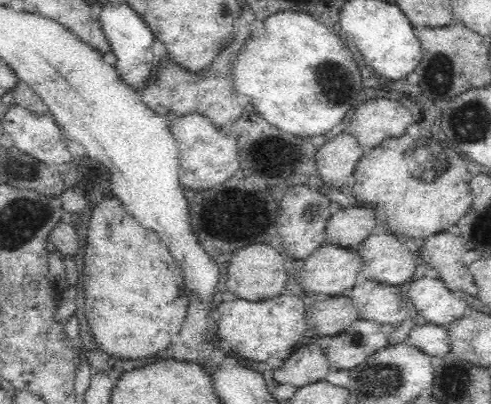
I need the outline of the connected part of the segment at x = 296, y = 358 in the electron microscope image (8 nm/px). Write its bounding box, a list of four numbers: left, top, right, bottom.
[273,344,331,387]

